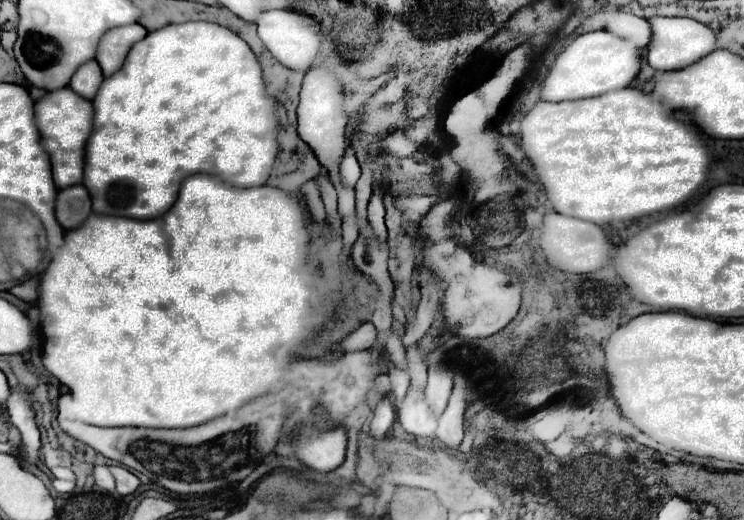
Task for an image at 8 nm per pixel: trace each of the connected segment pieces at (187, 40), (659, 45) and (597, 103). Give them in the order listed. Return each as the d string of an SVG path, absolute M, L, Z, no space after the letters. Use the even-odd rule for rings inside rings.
M187 21L187 23L179 23L179 25L167 25L163 29L157 29L153 33L147 33L145 39L137 41L123 67L113 73L111 77L105 77L97 95L93 97L93 131L91 137L87 139L85 145L85 173L83 173L83 185L87 187L91 199L93 199L93 211L95 213L115 213L115 215L123 215L123 217L133 217L133 219L151 219L151 217L161 217L163 213L167 213L167 209L171 209L171 205L175 203L179 185L185 177L193 175L193 173L207 173L207 175L215 175L219 177L223 183L233 185L233 187L259 187L265 185L273 161L277 157L279 145L277 145L277 115L275 115L275 99L269 97L265 93L265 85L261 79L261 67L259 61L255 57L255 53L251 51L251 47L231 29L221 27L217 23L205 23L205 21ZM123 181L131 181L133 189L135 189L135 197L131 201L131 205L127 207L117 207L117 201L109 201L109 189L113 195L113 189L117 183Z
M651 17L651 41L649 41L649 65L657 71L671 71L671 69L683 69L683 65L691 65L691 61L699 61L699 57L705 57L715 47L715 33L695 21L685 17Z
M625 87L619 91L611 91L599 97L591 97L591 99L577 99L577 101L561 101L561 103L549 103L549 101L539 101L521 121L521 149L527 155L527 159L531 161L547 199L551 201L553 209L561 215L569 215L569 217L577 217L583 221L591 221L597 225L605 225L611 221L623 221L623 219L635 219L635 217L643 217L643 215L651 215L651 213L659 213L659 211L667 211L667 209L675 209L677 205L689 201L697 189L705 183L707 179L707 171L709 171L709 163L711 163L711 153L705 147L705 143L699 139L699 131L693 125L687 125L683 121L677 121L671 117L671 111L667 107L663 107L659 101L655 101L651 95L641 93L635 87Z

